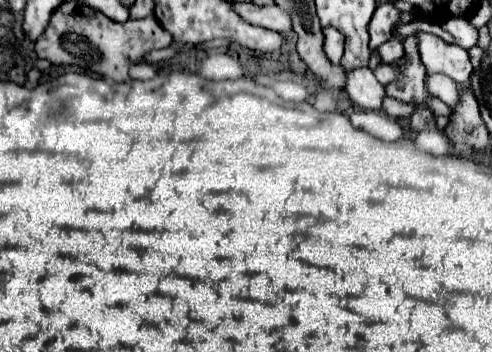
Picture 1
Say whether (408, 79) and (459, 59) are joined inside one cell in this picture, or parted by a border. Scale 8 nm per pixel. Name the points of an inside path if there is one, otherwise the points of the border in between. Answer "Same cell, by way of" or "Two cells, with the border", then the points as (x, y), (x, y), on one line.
Two cells, with the border (415, 35), (418, 42), (417, 48), (421, 60), (423, 61), (425, 68), (427, 69), (427, 73)

